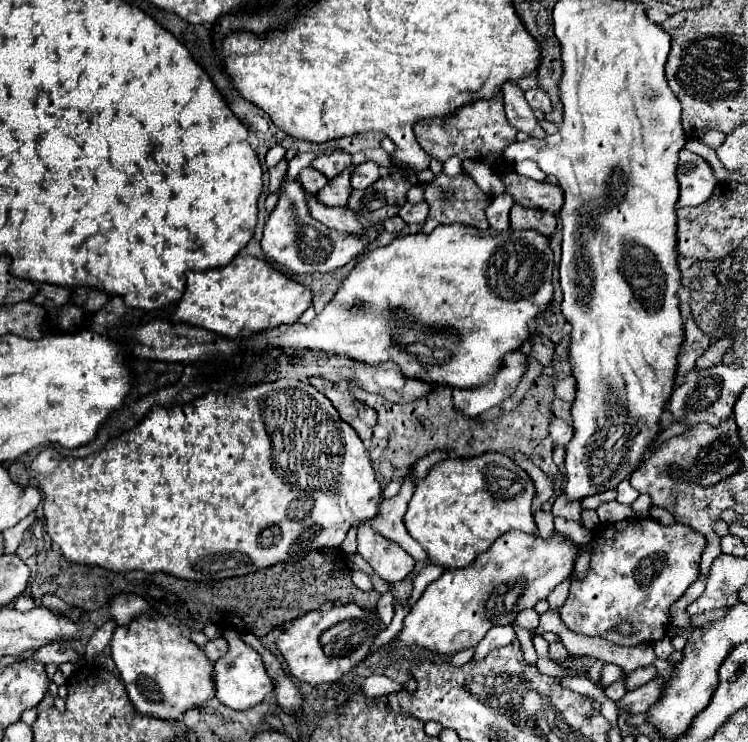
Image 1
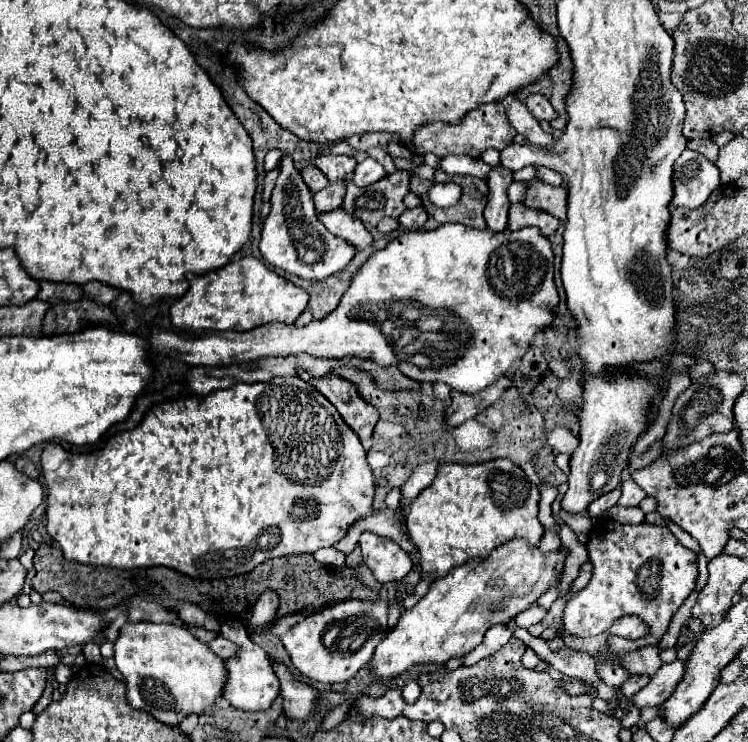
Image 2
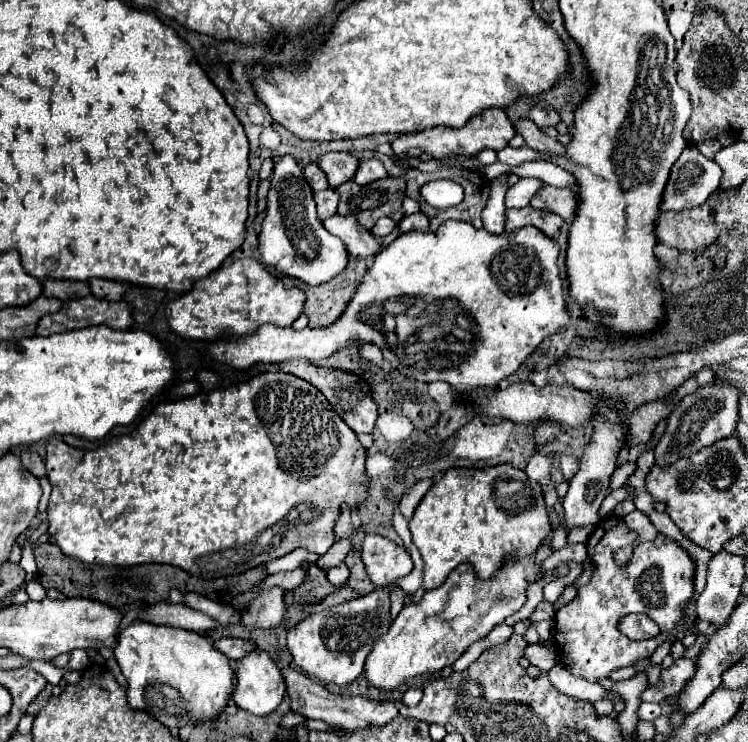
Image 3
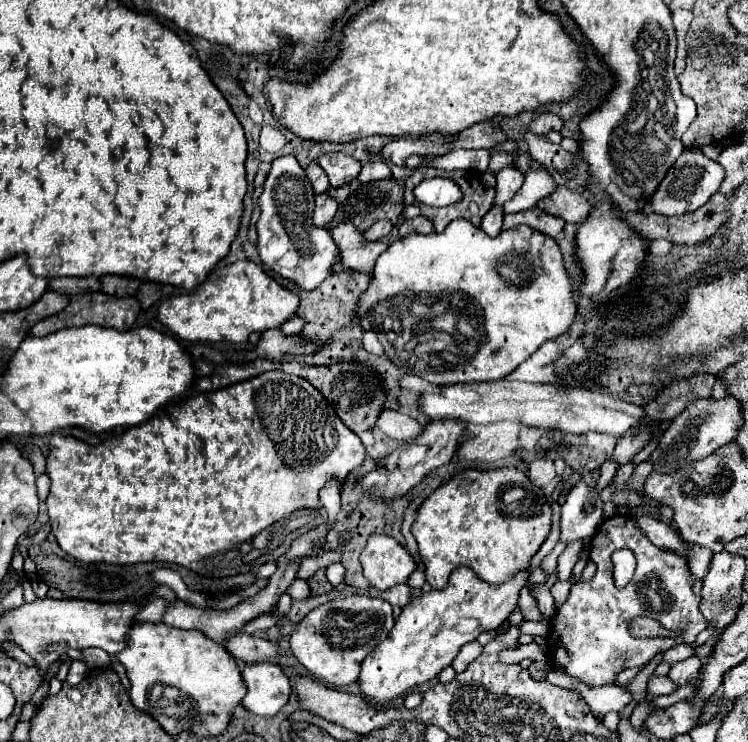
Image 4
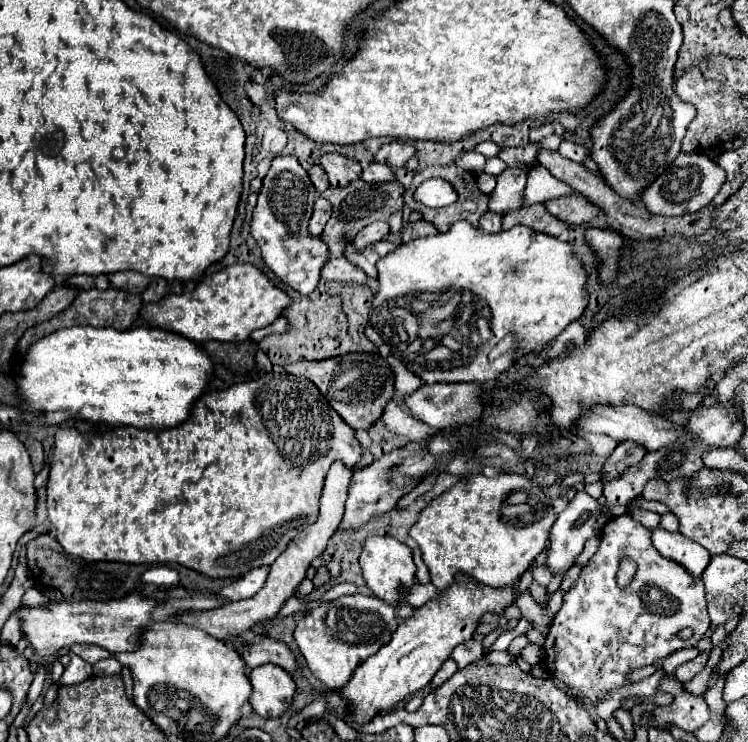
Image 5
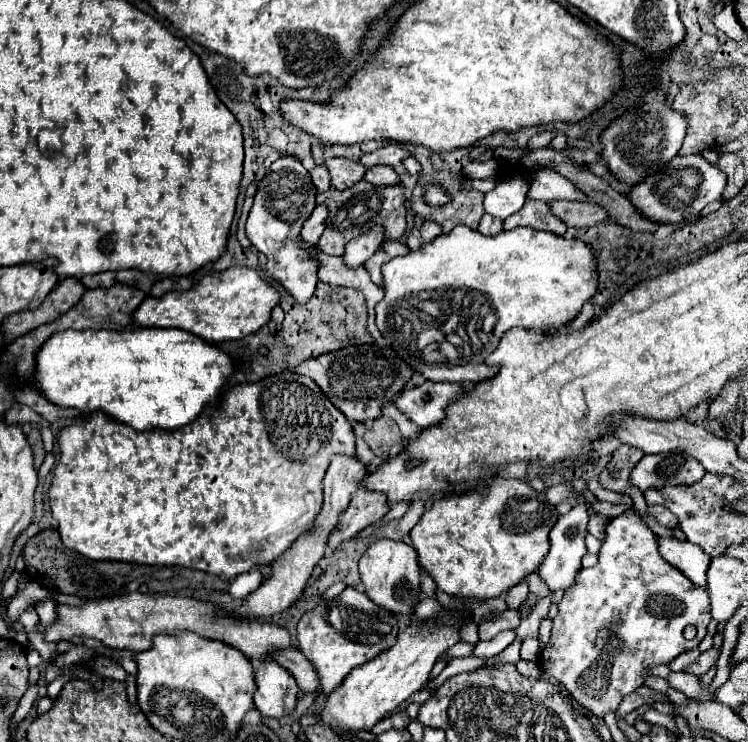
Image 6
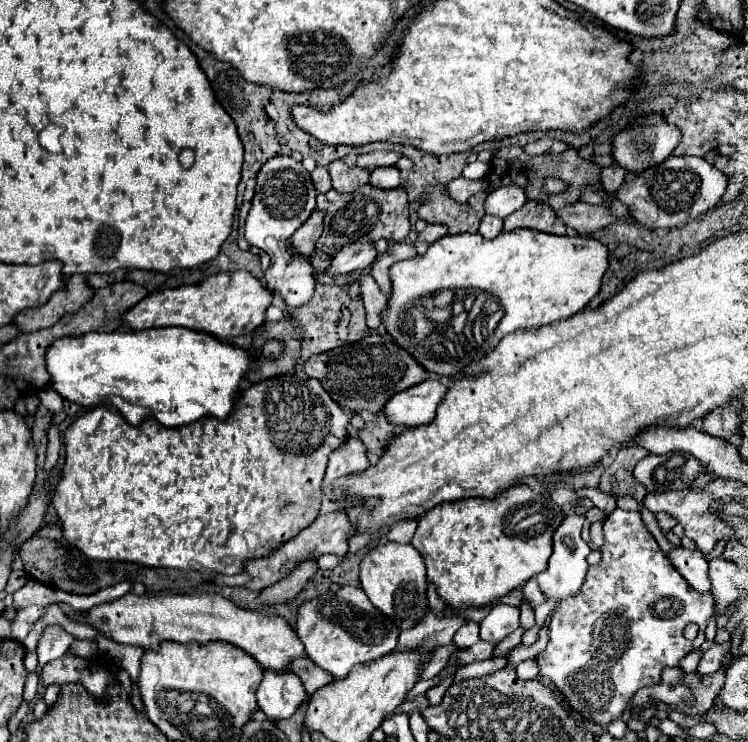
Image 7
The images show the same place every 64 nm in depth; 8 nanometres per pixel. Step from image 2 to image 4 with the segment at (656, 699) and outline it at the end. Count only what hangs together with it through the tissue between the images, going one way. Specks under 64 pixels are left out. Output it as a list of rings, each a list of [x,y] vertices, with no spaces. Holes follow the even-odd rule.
[[[692,656],[692,658],[684,660],[684,662],[674,664],[674,666],[670,668],[668,676],[670,676],[678,686],[684,686],[684,684],[690,680],[692,674],[698,674],[698,672],[700,672],[700,668],[702,668],[702,660],[700,660],[698,656]]]

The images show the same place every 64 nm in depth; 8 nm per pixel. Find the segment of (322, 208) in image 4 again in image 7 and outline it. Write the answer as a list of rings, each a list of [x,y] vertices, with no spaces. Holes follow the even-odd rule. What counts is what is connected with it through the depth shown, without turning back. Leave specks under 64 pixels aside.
[[[312,212],[312,216],[294,232],[292,252],[300,252],[300,256],[312,256],[314,244],[322,234],[322,218],[322,212]]]

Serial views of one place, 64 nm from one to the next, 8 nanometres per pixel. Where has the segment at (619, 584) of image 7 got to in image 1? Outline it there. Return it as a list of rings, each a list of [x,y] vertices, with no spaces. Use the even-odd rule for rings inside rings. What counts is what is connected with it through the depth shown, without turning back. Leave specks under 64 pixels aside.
[[[640,518],[636,522],[600,524],[594,530],[590,572],[582,582],[572,580],[568,600],[560,610],[566,628],[584,636],[592,637],[600,634],[618,646],[638,646],[638,644],[650,644],[662,640],[670,624],[670,606],[678,598],[682,598],[682,594],[700,574],[698,566],[700,566],[702,550],[704,550],[704,538],[684,524],[664,526],[652,518]],[[622,622],[630,622],[634,626],[632,636],[620,636],[612,632],[612,628]]]

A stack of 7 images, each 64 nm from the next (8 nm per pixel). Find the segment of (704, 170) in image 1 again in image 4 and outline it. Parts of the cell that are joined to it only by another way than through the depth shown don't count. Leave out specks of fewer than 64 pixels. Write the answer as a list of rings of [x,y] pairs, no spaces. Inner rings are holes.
[[[684,148],[684,152],[674,162],[674,166],[666,172],[664,180],[658,184],[656,192],[648,198],[648,204],[652,212],[664,216],[682,216],[704,206],[710,200],[710,196],[718,192],[722,180],[724,180],[724,168],[720,168],[718,162],[706,158],[696,148]]]

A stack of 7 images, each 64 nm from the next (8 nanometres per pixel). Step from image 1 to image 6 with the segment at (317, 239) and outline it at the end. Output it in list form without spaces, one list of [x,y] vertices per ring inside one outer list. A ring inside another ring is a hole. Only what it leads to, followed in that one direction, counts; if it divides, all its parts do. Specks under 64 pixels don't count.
[[[286,156],[278,158],[270,164],[264,178],[258,182],[258,192],[254,196],[254,206],[246,220],[246,236],[260,252],[268,256],[266,272],[274,278],[296,304],[306,304],[316,288],[316,248],[308,248],[300,240],[302,224],[308,220],[312,210],[316,208],[316,188],[310,180],[308,170],[300,164],[300,160]]]

